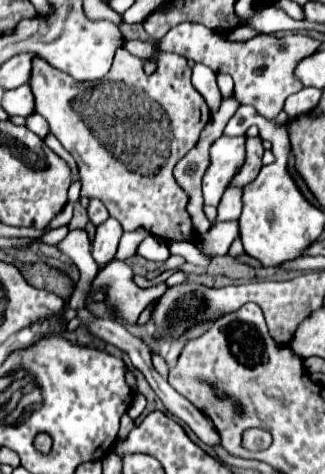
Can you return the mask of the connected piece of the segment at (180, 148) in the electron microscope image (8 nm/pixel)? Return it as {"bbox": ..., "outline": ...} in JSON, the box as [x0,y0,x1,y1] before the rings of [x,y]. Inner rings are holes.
{"bbox":[29,48,211,242],"outline":[[[117,48],[115,52],[115,58],[113,58],[113,66],[109,70],[109,74],[97,82],[77,82],[73,80],[69,74],[57,70],[57,68],[51,68],[49,62],[45,62],[41,56],[35,56],[33,58],[33,64],[31,64],[31,80],[29,80],[29,86],[31,86],[31,92],[33,92],[33,98],[35,98],[35,112],[41,114],[47,122],[49,122],[49,128],[51,132],[57,136],[57,140],[63,144],[63,148],[75,158],[77,162],[77,170],[79,170],[79,176],[81,176],[81,196],[79,198],[97,198],[101,200],[109,214],[121,222],[123,230],[131,232],[131,230],[137,230],[137,228],[145,228],[149,230],[153,236],[157,238],[163,238],[163,240],[187,240],[187,242],[193,242],[195,240],[195,232],[193,232],[193,226],[191,226],[191,216],[187,212],[187,202],[189,202],[189,194],[177,184],[175,176],[173,176],[173,168],[175,164],[191,150],[197,146],[199,142],[199,136],[203,132],[203,128],[207,126],[207,122],[211,120],[211,112],[209,112],[209,106],[205,102],[203,96],[199,96],[199,92],[193,88],[191,84],[191,68],[187,64],[187,60],[179,54],[173,54],[173,52],[159,52],[155,56],[155,72],[153,74],[145,74],[143,72],[143,66],[145,62],[133,54],[129,54],[125,48]]]}

